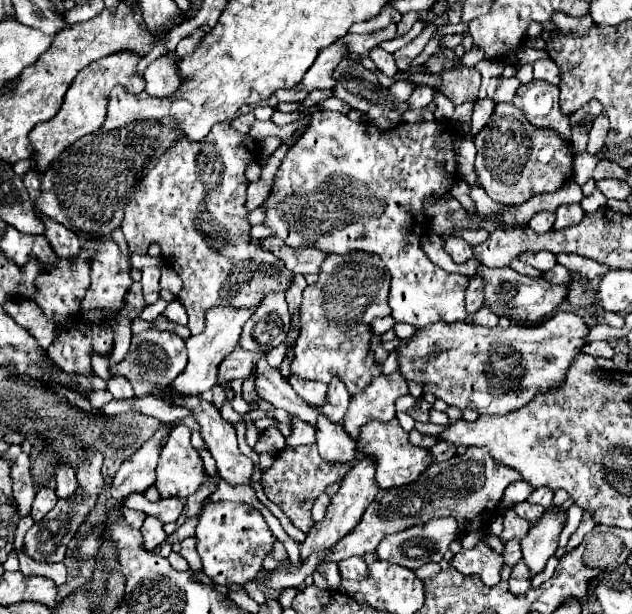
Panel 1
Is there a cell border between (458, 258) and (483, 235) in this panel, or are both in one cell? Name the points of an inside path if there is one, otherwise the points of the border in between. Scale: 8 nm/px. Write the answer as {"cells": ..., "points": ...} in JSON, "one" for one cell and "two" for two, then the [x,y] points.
{"cells":"two","points":[[453,235],[457,236],[458,238],[463,238],[464,240],[466,240],[466,242],[468,242],[468,244],[470,244],[470,246],[472,246]]}

